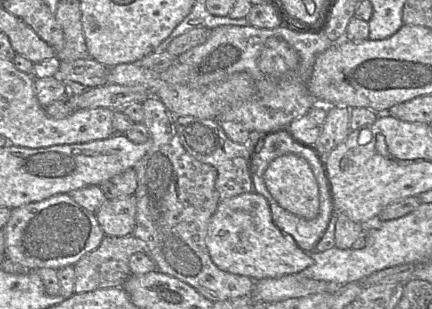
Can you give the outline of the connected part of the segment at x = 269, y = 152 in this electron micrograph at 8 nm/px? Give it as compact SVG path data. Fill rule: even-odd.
M276 134L266 140L263 149L255 158L255 161L262 161L262 166L255 175L262 177L274 159L290 153L304 158L309 163L318 185L325 188L322 169L316 156L310 150L295 144L285 134Z

